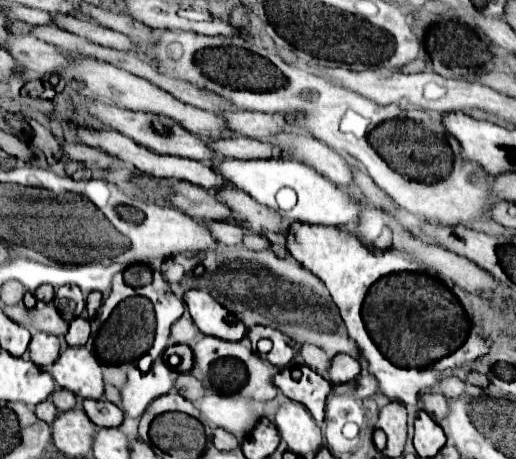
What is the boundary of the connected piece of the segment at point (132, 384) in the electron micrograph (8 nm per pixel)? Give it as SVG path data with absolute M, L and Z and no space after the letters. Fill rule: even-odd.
M156 358L148 372L140 372L136 366L132 366L122 388L120 408L124 416L140 418L152 400L172 390L172 384L174 384L172 368L162 358Z

